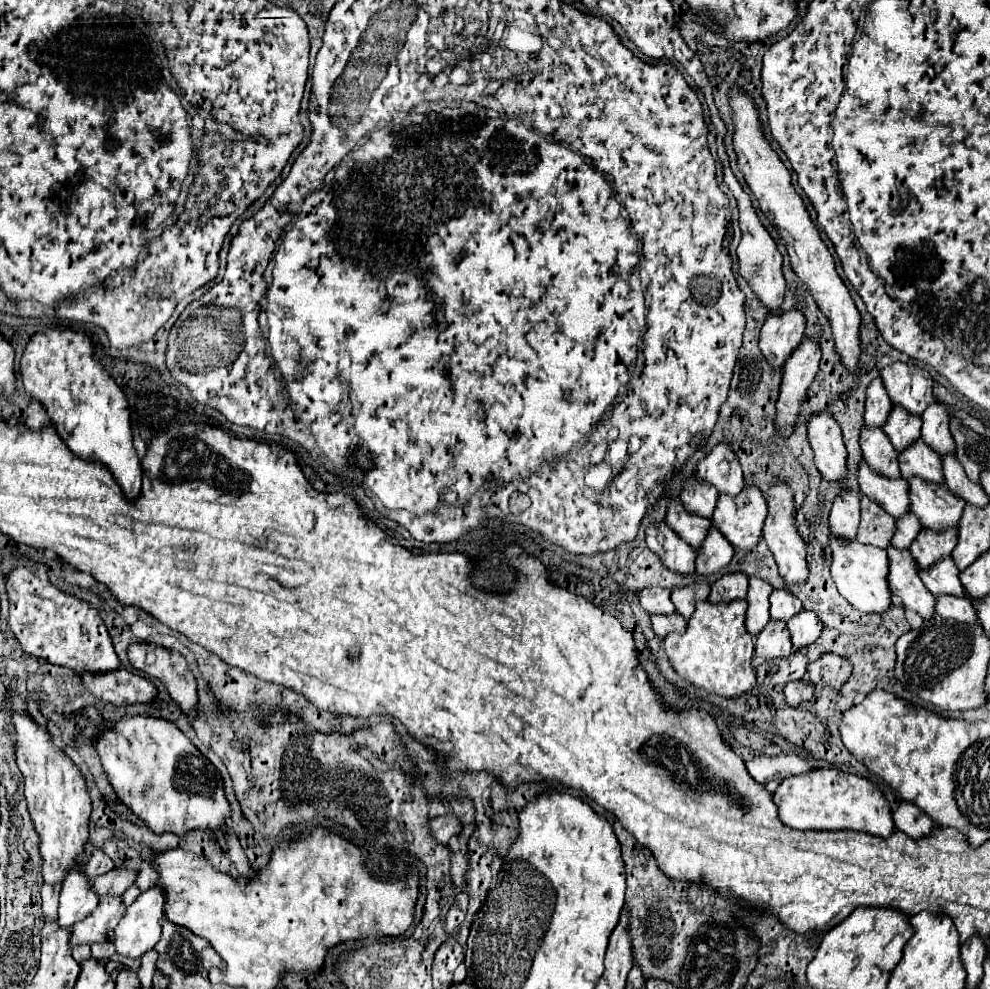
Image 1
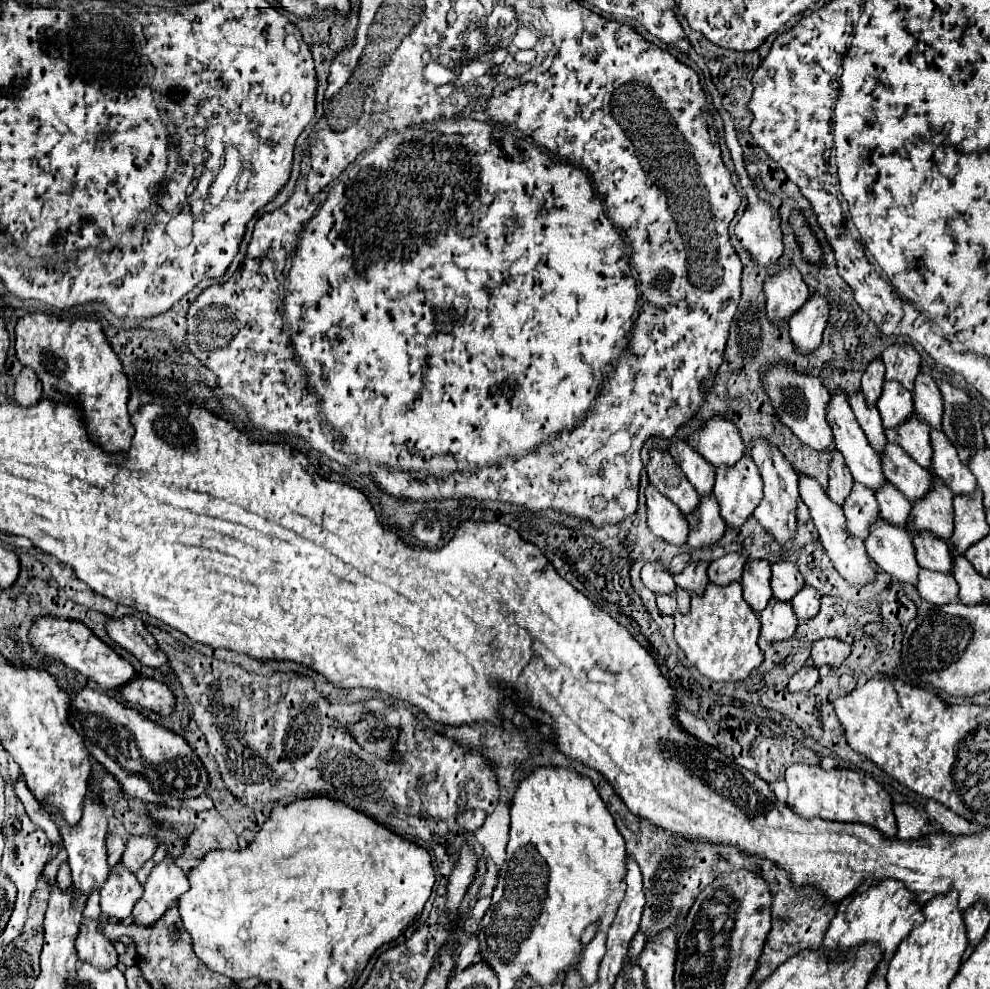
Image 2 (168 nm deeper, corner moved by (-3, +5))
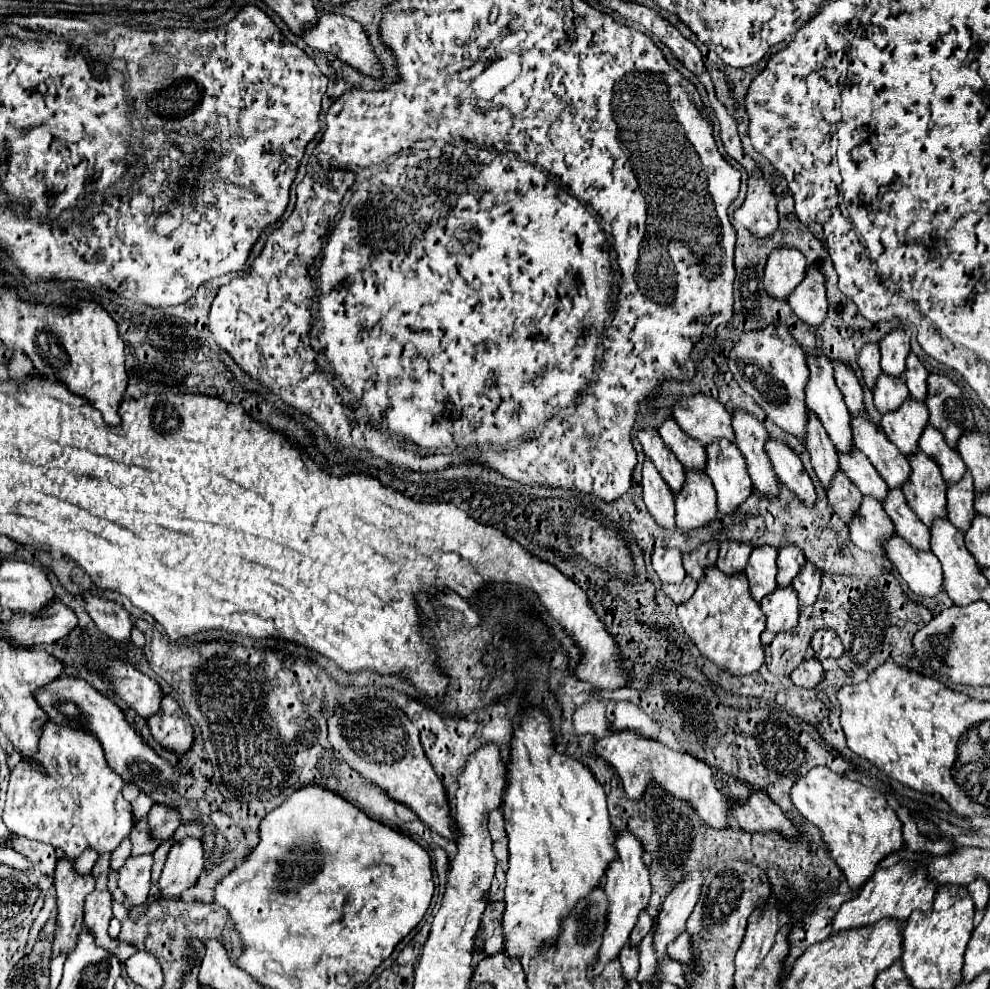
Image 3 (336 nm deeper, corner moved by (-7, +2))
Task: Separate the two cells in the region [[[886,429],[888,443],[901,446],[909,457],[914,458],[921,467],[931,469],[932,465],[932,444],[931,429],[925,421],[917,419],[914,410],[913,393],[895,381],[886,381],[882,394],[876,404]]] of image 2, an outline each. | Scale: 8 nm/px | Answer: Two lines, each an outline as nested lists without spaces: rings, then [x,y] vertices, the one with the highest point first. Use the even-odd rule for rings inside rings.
[[[886,381],[876,404],[885,429],[897,428],[915,415],[913,393],[895,381]]]
[[[916,415],[897,425],[897,428],[886,429],[888,443],[901,446],[909,457],[914,458],[921,467],[928,469],[931,469],[932,465],[930,433],[930,426],[917,419]]]

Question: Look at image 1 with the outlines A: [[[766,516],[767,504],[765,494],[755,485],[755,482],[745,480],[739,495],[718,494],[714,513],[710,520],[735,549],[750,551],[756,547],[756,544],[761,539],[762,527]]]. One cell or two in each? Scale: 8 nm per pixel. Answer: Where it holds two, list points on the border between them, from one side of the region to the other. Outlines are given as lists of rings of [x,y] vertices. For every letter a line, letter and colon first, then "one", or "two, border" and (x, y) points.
A: one

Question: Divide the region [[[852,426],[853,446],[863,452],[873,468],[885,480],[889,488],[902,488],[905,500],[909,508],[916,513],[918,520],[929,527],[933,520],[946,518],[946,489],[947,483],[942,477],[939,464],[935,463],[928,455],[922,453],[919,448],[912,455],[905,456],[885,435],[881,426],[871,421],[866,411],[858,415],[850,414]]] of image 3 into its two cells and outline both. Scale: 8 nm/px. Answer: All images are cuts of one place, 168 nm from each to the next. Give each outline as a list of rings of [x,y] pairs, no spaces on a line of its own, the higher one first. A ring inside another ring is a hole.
[[[866,411],[850,414],[853,446],[863,452],[889,488],[903,488],[911,473],[907,458],[871,421]]]
[[[919,448],[906,458],[911,473],[902,491],[909,508],[916,513],[918,520],[929,527],[933,520],[947,517],[947,483],[942,477],[939,464]]]

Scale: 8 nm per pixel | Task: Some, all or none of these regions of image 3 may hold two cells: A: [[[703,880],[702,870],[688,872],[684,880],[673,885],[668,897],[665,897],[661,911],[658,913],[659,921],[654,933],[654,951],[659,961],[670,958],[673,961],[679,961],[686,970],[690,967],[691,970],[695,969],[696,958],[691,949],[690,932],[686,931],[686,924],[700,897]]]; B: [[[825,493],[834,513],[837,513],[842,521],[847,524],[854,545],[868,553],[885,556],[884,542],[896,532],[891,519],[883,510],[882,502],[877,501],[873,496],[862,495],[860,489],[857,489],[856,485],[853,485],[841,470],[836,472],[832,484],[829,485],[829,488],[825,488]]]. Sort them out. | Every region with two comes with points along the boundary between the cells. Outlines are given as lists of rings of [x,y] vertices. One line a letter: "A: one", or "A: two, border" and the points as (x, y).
A: two, border (685, 930), (679, 932), (665, 948), (670, 957)
B: two, border (863, 495), (859, 508), (848, 524)

